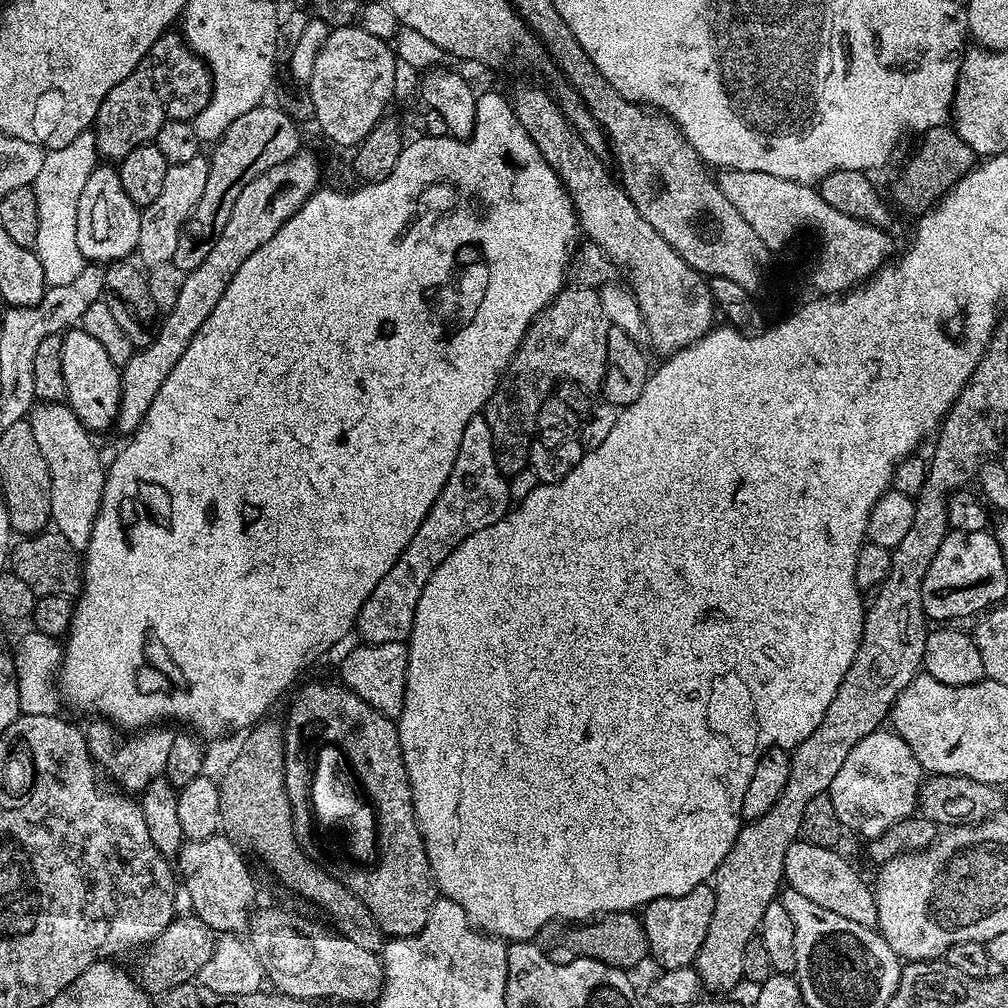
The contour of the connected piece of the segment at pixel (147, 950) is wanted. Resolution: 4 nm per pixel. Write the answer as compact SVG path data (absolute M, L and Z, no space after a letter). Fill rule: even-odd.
M194 914L177 915L158 938L154 938L152 943L143 949L144 957L140 960L139 983L145 992L149 994L163 994L169 992L174 986L182 986L195 981L200 975L202 966L210 962L212 951L216 948L216 940L212 929L206 926Z

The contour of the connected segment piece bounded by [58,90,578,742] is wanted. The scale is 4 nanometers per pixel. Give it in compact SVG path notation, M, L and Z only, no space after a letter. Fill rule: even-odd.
M496 90L481 92L476 97L476 121L474 130L466 141L468 147L468 168L472 171L472 180L448 180L448 143L449 137L430 137L425 134L418 135L417 140L409 139L404 145L402 154L398 158L398 166L390 170L390 174L377 184L361 183L355 191L336 192L328 187L321 187L309 196L306 203L287 220L246 262L242 262L238 274L226 286L226 294L218 298L218 306L202 322L202 326L190 338L190 346L186 346L186 354L178 358L174 370L162 382L162 390L154 394L154 402L150 402L150 410L146 410L146 418L136 428L135 432L127 437L128 445L113 458L112 464L107 465L104 478L104 489L102 490L102 502L98 510L98 518L94 522L94 530L90 534L90 542L82 552L82 563L84 566L84 587L81 588L79 596L75 597L72 609L72 621L68 623L68 634L63 641L64 656L60 659L58 669L58 684L60 680L60 692L64 700L72 708L80 712L96 712L97 717L103 718L109 724L120 730L143 730L159 725L161 722L172 722L168 720L181 720L181 725L187 726L195 735L211 742L219 736L228 736L231 732L243 733L251 729L257 722L263 721L268 712L268 707L295 682L300 676L303 668L308 668L319 656L324 656L344 635L355 629L356 619L374 586L386 578L386 574L398 562L398 558L410 546L414 534L418 534L418 526L426 518L426 514L434 506L438 494L446 486L450 478L450 470L454 470L454 458L458 458L458 450L462 442L462 430L466 430L466 422L470 418L483 413L490 394L500 381L500 375L506 370L506 366L514 358L518 346L524 341L524 335L528 333L528 327L539 317L540 313L551 304L552 299L565 287L564 275L570 272L570 248L568 244L575 245L576 232L578 236L578 221L576 211L572 208L572 199L564 184L554 174L550 162L538 154L538 146L530 142L530 134L522 130L522 122L518 122L516 111L513 110L509 97L499 96Z

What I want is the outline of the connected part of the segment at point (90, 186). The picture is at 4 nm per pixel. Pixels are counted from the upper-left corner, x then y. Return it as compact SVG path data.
M97 166L78 198L78 250L82 250L85 261L103 266L127 261L138 246L140 213L141 209L122 190L119 171L112 166Z

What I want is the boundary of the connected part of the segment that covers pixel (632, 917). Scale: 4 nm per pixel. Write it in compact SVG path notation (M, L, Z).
M635 911L610 912L579 926L565 926L563 923L553 922L542 926L534 940L545 950L568 947L573 957L585 956L625 970L633 970L632 968L638 967L650 956L644 922Z

